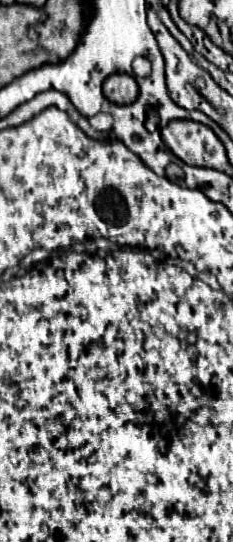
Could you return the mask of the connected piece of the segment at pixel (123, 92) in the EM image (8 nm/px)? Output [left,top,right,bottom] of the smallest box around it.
[102,73,138,105]

